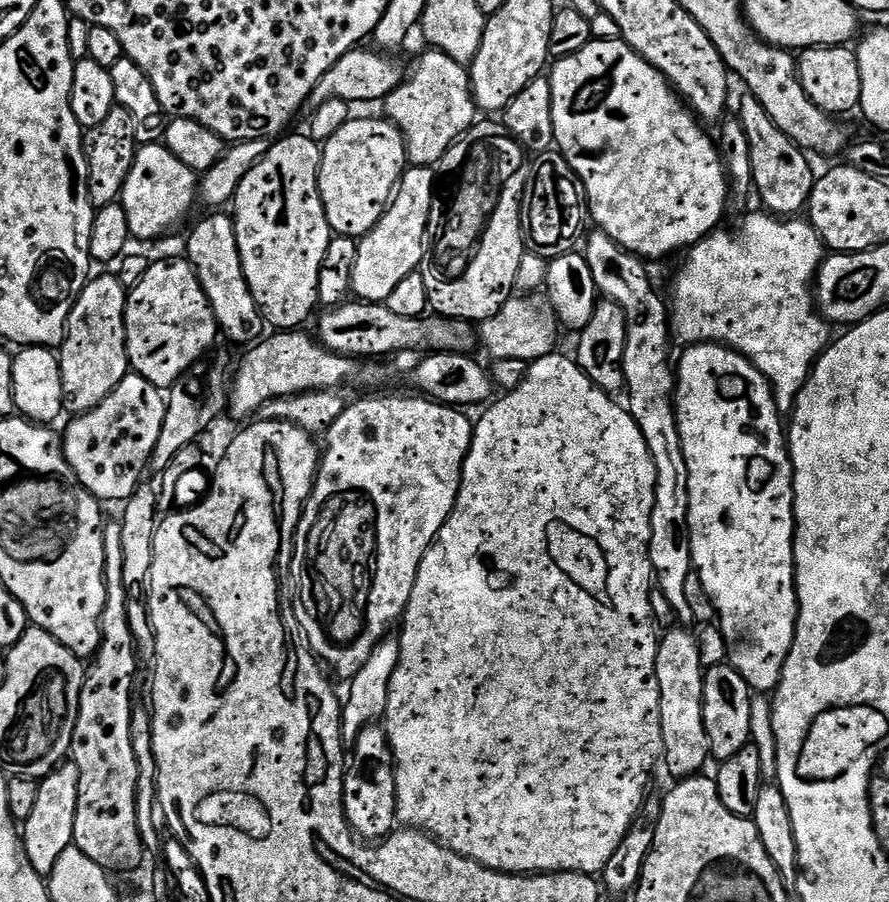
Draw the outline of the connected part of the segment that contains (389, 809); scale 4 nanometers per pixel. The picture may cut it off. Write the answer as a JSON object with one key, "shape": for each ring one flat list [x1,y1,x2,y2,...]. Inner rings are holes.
{"shape":[[379,723,368,725,350,752,350,767,344,774,344,813,357,837,379,842,392,835,396,819,396,770,388,731]]}

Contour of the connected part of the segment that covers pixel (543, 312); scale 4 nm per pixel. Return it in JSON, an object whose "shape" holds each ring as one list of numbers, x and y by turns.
{"shape":[[545,293,530,294,524,298,513,296,503,304,502,310,481,323,479,337,481,345,485,346,491,359,505,360,518,358,533,361,533,356,546,354,553,350,560,331,556,314]]}

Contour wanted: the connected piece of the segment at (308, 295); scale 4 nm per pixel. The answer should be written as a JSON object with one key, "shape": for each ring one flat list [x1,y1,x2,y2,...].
{"shape":[[308,134,288,135,281,135,250,174,242,178,230,205,230,215,236,222,238,254,242,258,242,270,246,274,250,294,254,294,254,302,258,302,265,325,276,330,299,329,311,318,312,311,314,316,320,304,318,270,322,270,322,258,326,258,326,250,334,235,330,222,326,222,320,193,321,145]]}

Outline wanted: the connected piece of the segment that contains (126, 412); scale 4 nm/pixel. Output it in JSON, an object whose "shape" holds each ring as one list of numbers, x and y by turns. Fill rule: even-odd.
{"shape":[[129,374,122,378,120,385,101,404,94,406,94,410,79,413,72,418,68,429,62,432,64,457,66,462,70,462,74,474,82,482,82,486,86,486,86,490,90,490,90,494,94,494,96,499,101,502,107,502,107,500,127,502,131,499,149,471,167,410,168,401,161,389,146,382,146,378]]}

